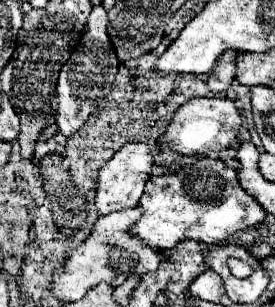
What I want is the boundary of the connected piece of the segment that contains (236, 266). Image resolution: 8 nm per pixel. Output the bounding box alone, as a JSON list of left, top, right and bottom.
[228,257,253,279]

